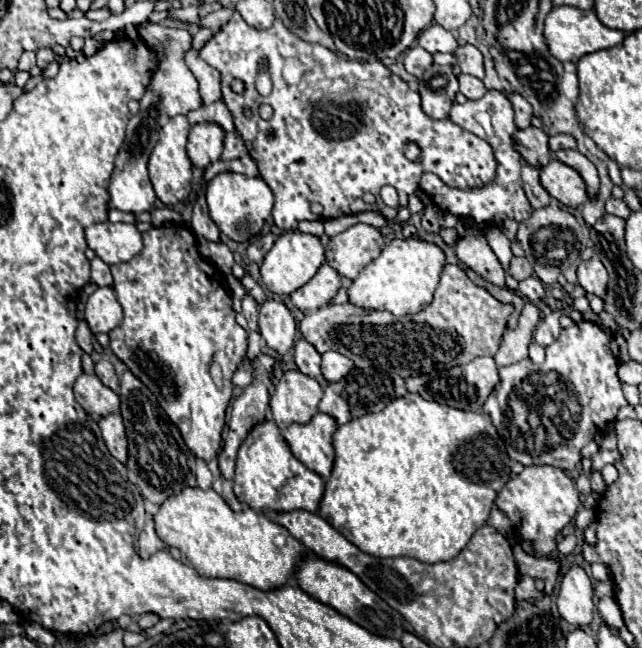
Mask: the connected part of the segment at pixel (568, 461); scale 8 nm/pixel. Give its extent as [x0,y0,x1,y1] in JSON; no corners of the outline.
[484,322,626,470]

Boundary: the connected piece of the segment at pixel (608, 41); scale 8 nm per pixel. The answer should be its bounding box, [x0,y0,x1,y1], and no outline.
[544,6,626,62]

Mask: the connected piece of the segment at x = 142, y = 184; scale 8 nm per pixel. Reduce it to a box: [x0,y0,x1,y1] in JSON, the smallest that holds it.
[108,24,202,214]

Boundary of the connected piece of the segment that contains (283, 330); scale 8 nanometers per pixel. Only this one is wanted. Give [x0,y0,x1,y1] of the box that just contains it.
[258,298,296,354]

